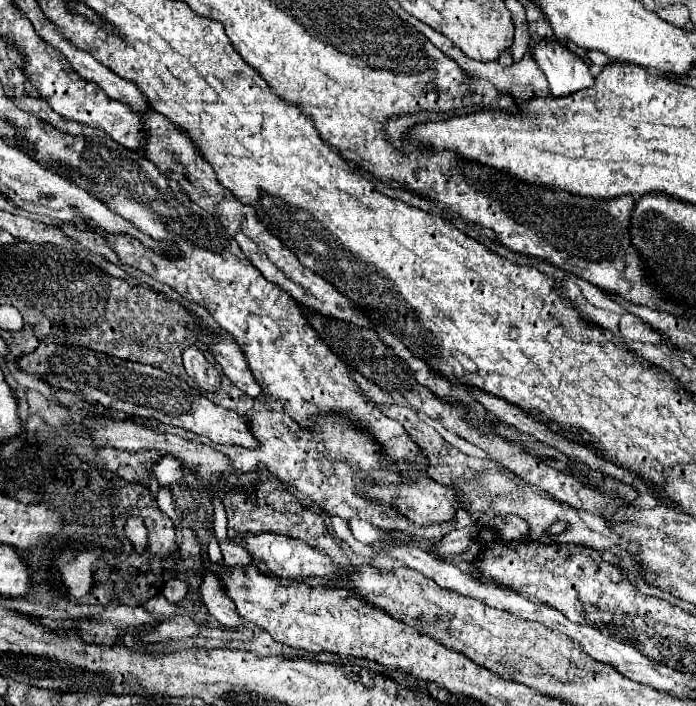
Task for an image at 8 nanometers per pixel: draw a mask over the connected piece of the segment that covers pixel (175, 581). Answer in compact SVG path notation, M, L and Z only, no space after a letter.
M170 576L170 578L166 580L164 588L162 588L162 594L164 594L166 600L170 600L170 602L180 602L180 600L184 600L184 596L186 596L186 586L184 586L182 578Z

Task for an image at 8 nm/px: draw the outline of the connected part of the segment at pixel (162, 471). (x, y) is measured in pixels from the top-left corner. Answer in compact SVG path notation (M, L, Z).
M166 456L152 468L152 474L162 486L170 486L170 484L178 482L184 476L184 466L178 458Z

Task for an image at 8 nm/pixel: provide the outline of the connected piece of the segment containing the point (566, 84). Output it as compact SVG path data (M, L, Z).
M540 40L534 50L534 60L544 70L550 86L550 96L554 98L570 96L578 90L594 86L594 76L590 68L556 40Z

